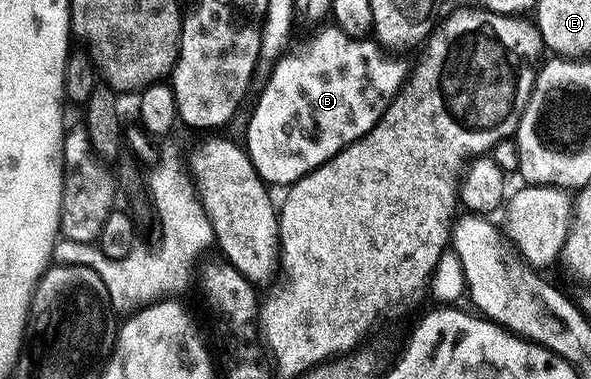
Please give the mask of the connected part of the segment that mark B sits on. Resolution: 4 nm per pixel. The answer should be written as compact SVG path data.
M335 27L322 30L297 53L291 53L271 66L269 73L272 74L269 75L252 111L252 118L248 121L248 157L269 187L294 184L334 155L338 155L338 151L362 139L362 135L369 133L378 119L382 119L386 107L390 107L396 92L406 80L406 65L404 69L402 62L385 55L375 40L351 37Z

